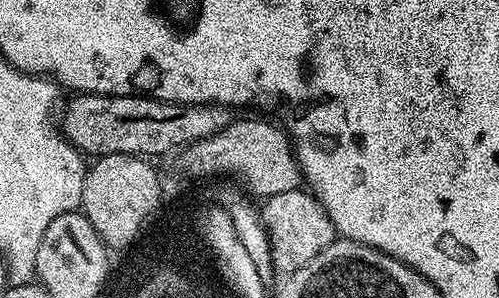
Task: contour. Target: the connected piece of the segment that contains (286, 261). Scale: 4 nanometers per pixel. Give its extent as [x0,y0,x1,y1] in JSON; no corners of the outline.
[261,189,335,276]

